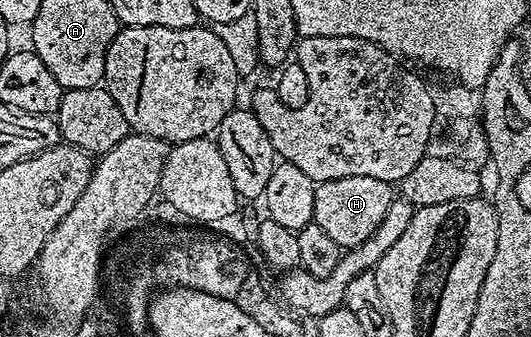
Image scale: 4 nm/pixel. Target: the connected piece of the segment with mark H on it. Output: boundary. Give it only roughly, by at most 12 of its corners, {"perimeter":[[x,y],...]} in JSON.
{"perimeter":[[368,176],[320,182],[313,221],[339,247],[377,232],[392,183]]}

